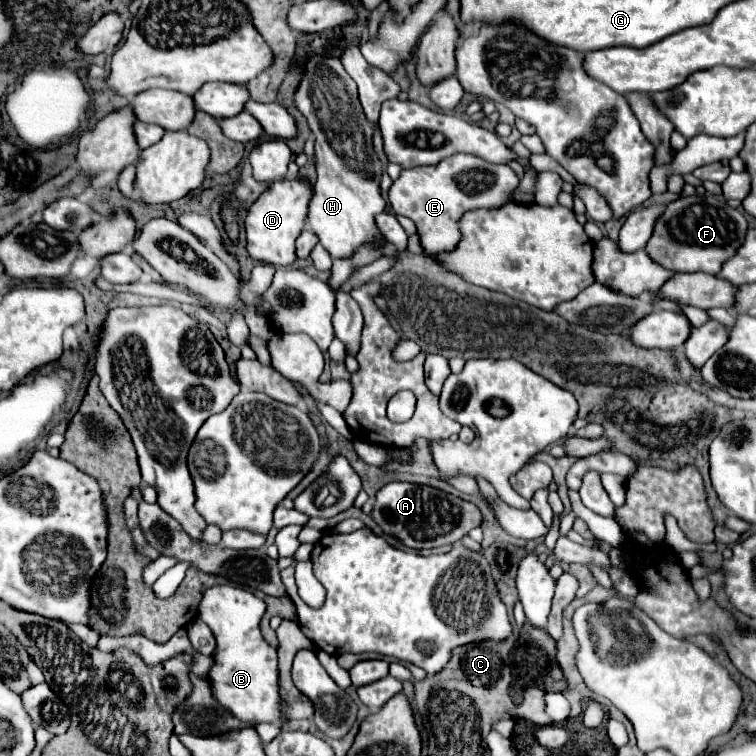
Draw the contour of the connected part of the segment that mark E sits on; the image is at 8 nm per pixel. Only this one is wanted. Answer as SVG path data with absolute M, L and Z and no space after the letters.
M460 153L440 161L434 167L414 167L404 169L402 175L392 183L388 199L396 215L410 217L420 233L422 247L428 253L448 251L458 239L458 219L468 209L480 207L500 207L506 205L506 197L512 189L518 187L518 175L508 165L494 165L480 161L478 157Z

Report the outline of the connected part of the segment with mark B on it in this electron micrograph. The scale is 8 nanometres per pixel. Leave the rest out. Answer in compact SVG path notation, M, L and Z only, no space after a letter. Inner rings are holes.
M218 585L204 591L198 605L200 619L210 627L216 649L212 653L212 667L206 673L214 699L228 709L238 721L258 727L262 723L276 725L280 731L288 723L288 703L280 693L280 673L276 649L266 643L260 633L260 619L266 611L266 603L246 589L232 585Z

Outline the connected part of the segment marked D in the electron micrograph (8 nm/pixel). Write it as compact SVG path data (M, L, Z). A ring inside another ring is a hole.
M280 179L274 181L250 207L244 221L246 229L246 251L254 261L288 267L294 263L294 241L304 227L304 219L308 215L308 201L310 201L310 187L306 181L288 181Z

